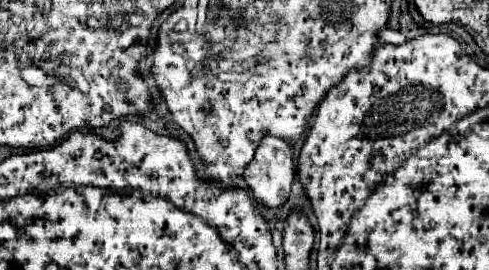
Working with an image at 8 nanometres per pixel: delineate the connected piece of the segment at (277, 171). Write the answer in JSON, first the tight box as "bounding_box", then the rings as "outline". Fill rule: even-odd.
{"bounding_box":[244,136,294,210],"outline":[[[266,136],[260,142],[260,146],[256,148],[254,160],[246,166],[244,176],[246,176],[244,180],[250,188],[250,192],[254,194],[254,200],[260,206],[272,208],[272,210],[282,208],[290,196],[290,186],[294,182],[294,162],[292,162],[292,154],[290,154],[290,144],[280,140],[280,138]]]}

